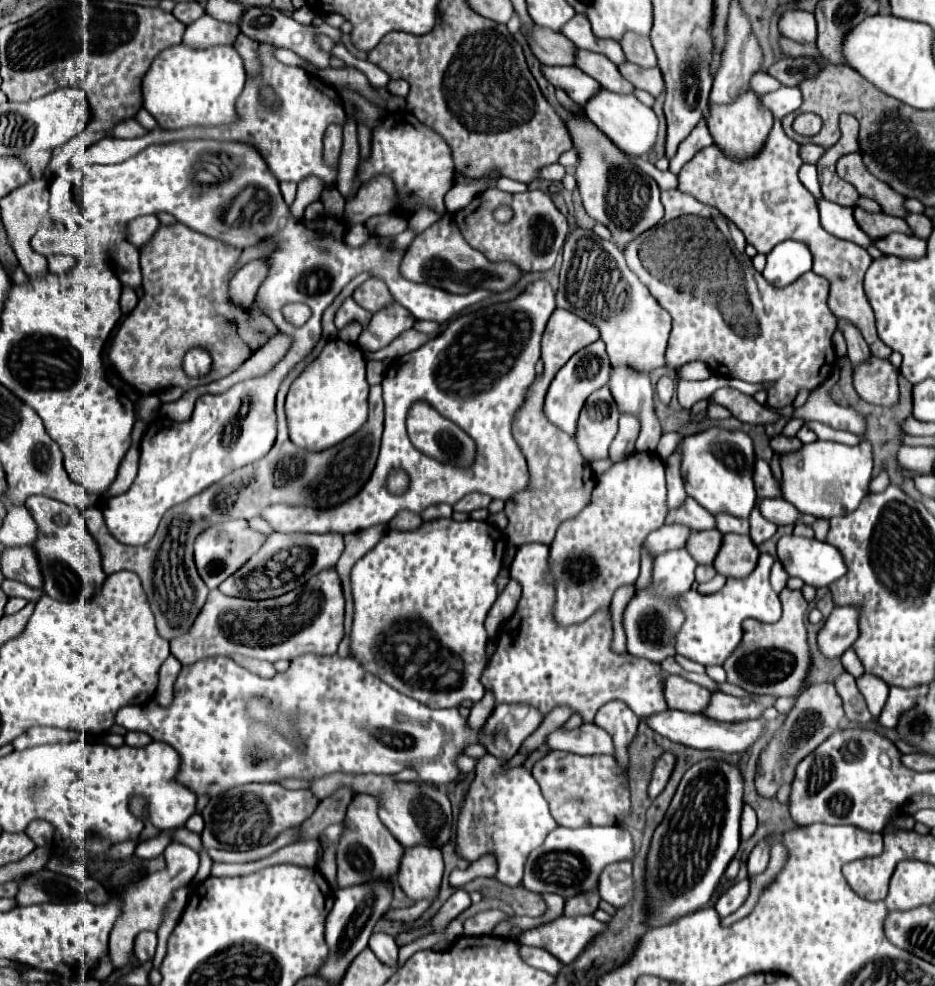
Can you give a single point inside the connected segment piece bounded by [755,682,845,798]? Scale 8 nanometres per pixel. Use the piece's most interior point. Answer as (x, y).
(818, 712)

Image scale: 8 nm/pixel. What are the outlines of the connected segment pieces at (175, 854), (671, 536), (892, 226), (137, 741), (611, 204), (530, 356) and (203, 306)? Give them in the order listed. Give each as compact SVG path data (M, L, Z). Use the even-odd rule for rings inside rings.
M171 842L165 852L165 862L167 862L167 868L161 870L161 872L155 872L155 874L149 874L145 876L143 880L135 882L135 884L129 884L125 888L121 888L117 894L121 898L121 914L111 930L111 936L109 936L109 954L111 954L111 960L115 964L115 968L125 968L129 964L129 956L133 954L133 940L139 932L143 930L157 930L161 920L163 920L163 908L165 904L171 900L171 894L175 888L179 886L187 886L193 876L197 874L197 868L199 868L199 854L195 850L191 850L189 846L181 844L181 842Z
M665 524L663 528L651 532L643 546L645 550L651 554L651 556L659 556L667 550L677 550L677 548L683 548L685 542L687 542L687 536L691 534L691 530L687 530L687 526L681 526L681 524Z
M853 208L853 216L857 226L869 236L869 238L883 238L887 234L893 232L901 232L901 234L913 234L911 228L907 226L907 222L903 218L897 216L889 216L885 212L865 212L863 208Z
M127 732L125 734L125 744L129 744L129 746L145 746L149 742L151 742L151 738L143 732Z
M569 116L567 128L573 138L573 146L579 152L575 178L579 184L583 206L591 218L611 230L615 246L619 250L625 250L631 240L653 228L663 218L659 186L651 176L637 170L637 166L619 148L615 148L615 144L611 144L607 136L601 136L595 124L587 122L583 116Z
M537 280L527 284L527 288L509 302L499 302L493 306L487 306L481 310L481 314L463 314L457 316L447 330L437 336L435 340L423 344L421 348L395 358L385 372L383 378L383 398L385 398L385 432L381 439L381 452L377 458L377 466L371 474L371 478L365 482L365 488L355 494L355 498L345 500L339 504L339 508L305 508L305 506L289 506L289 504L273 504L267 510L261 512L261 518L265 518L273 530L277 532L357 532L375 524L387 524L399 510L411 510L411 512L421 512L423 508L431 504L455 504L459 498L471 492L483 492L489 494L491 498L499 500L509 500L513 494L525 490L529 486L529 470L525 456L521 448L515 444L513 434L511 434L511 420L519 406L525 400L525 392L535 380L535 364L541 354L541 336L545 330L545 324L549 316L555 310L555 292L547 280ZM481 322L505 322L505 330L499 330L501 338L495 338L491 330L481 328ZM417 400L425 400L429 404L435 404L435 410L439 410L445 418L451 418L457 422L461 430L465 430L477 446L477 456L473 466L469 468L455 468L451 464L437 462L435 458L425 456L419 452L407 432L405 432L405 416L409 412L409 406ZM391 470L403 470L409 476L409 488L403 494L393 494L387 490L387 476Z
M175 222L169 226L159 226L147 244L139 248L141 254L141 274L143 274L143 290L147 286L147 298L143 296L135 310L123 320L119 326L111 346L109 360L117 374L131 386L135 386L143 394L159 394L163 388L181 386L183 390L191 390L201 384L215 382L235 372L251 354L265 344L265 338L249 328L249 316L243 308L231 304L227 296L227 276L235 262L239 260L241 250L223 246L223 242L213 240L205 234L197 234L187 226ZM193 348L205 348L211 356L211 370L203 378L189 378L183 370L183 356Z

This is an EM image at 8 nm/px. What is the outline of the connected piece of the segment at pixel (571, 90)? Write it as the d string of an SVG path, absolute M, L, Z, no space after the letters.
M541 66L541 72L549 84L563 88L567 96L579 106L583 106L601 88L599 82L595 82L585 72L579 72L575 66Z

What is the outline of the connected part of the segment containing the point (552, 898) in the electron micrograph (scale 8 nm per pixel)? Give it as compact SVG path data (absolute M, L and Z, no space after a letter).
M545 894L543 900L547 902L547 912L543 914L543 922L549 922L553 918L557 918L559 914L563 916L563 906L565 906L565 898L559 894Z

